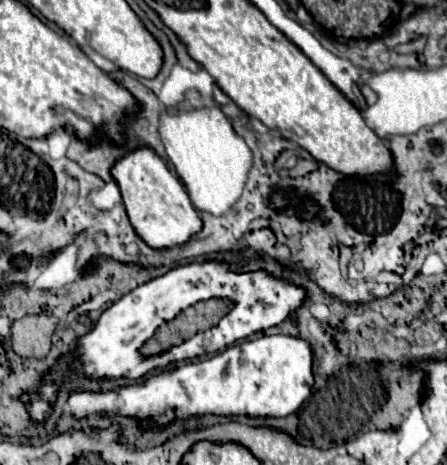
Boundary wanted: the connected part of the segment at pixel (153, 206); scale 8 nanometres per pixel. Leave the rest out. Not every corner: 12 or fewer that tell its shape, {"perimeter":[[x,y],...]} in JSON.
{"perimeter":[[149,146],[111,176],[151,248],[199,232],[181,180]]}

